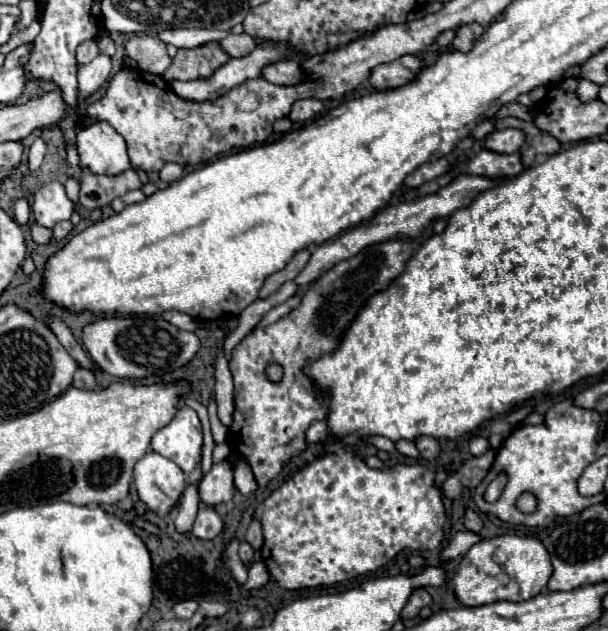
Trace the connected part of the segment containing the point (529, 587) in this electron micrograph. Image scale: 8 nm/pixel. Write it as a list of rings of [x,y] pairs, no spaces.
[[[495,536],[469,548],[453,576],[453,590],[463,606],[483,606],[493,602],[523,602],[541,594],[551,578],[551,558],[541,540],[531,536]]]

